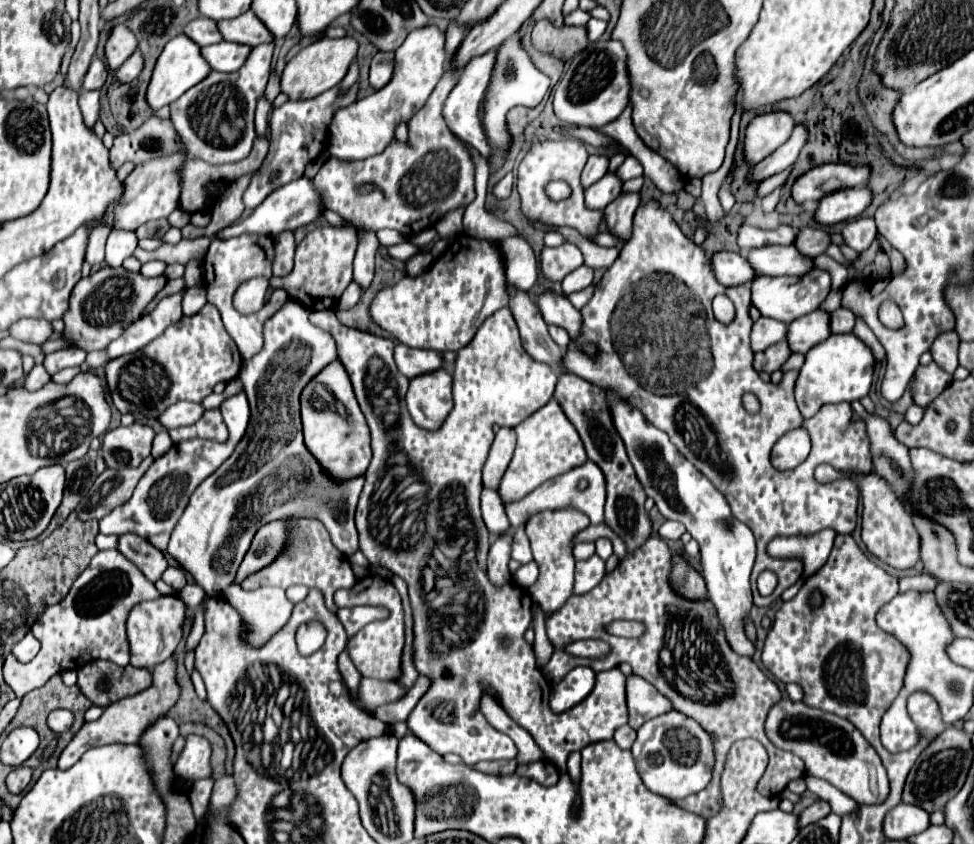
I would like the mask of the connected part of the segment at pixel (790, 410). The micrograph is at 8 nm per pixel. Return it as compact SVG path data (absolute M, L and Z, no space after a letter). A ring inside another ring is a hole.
M649 202L639 206L635 220L633 220L633 236L621 248L619 258L613 262L611 268L603 274L603 278L593 284L595 292L591 300L581 308L581 332L577 338L569 340L567 352L563 356L563 368L581 376L583 380L597 384L605 390L619 394L629 406L637 408L647 422L669 434L671 442L677 450L701 472L705 474L715 488L727 498L729 506L733 508L733 516L747 524L755 538L757 538L757 560L751 574L751 588L753 588L753 604L755 606L769 606L775 602L785 588L797 582L803 574L803 562L797 558L771 558L767 554L767 544L777 536L811 536L823 528L833 528L839 534L851 534L857 524L857 504L859 504L859 490L851 480L837 480L833 484L819 484L813 478L813 470L817 464L831 464L841 472L859 472L865 474L871 470L871 454L869 454L869 440L865 434L865 424L861 420L853 420L853 410L847 402L841 404L825 404L821 410L811 418L803 420L793 392L797 382L797 370L783 372L779 384L763 382L755 368L753 368L753 350L749 346L749 332L751 332L751 318L747 308L751 304L749 286L727 288L717 282L713 264L709 254L695 246L689 240L675 220L661 210L657 202ZM717 294L725 294L735 304L735 318L729 324L719 322L711 312L711 300ZM587 344L595 344L597 352L589 356L583 348ZM743 392L753 392L759 402L761 410L757 414L747 414L741 406ZM805 424L811 434L813 448L803 464L793 470L775 470L769 462L769 454L773 444L789 430ZM763 570L771 570L777 574L777 588L771 596L761 596L757 592L757 576Z

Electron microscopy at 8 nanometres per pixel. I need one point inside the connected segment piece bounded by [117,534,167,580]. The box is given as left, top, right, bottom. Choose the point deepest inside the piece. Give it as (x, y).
(152, 562)

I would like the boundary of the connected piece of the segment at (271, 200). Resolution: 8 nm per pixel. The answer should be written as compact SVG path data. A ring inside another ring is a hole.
M299 178L291 184L285 184L277 190L273 190L253 212L251 216L239 220L237 224L225 228L219 236L229 238L229 236L241 236L241 234L263 234L275 238L283 230L295 230L299 226L305 226L309 222L315 222L321 216L321 198L313 186L311 180Z

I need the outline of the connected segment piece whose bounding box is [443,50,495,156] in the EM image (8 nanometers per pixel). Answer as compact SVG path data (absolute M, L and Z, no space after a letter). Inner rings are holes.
M495 50L473 58L473 62L469 62L469 66L465 66L461 70L457 84L453 86L453 90L449 92L449 96L447 96L445 104L443 104L443 118L445 118L447 126L449 126L449 130L453 134L457 134L461 140L473 144L483 156L489 154L489 148L485 146L485 136L483 136L481 122L479 122L479 104L481 104L481 100L485 96L485 88L487 88L489 78L491 78L493 64L495 64Z

